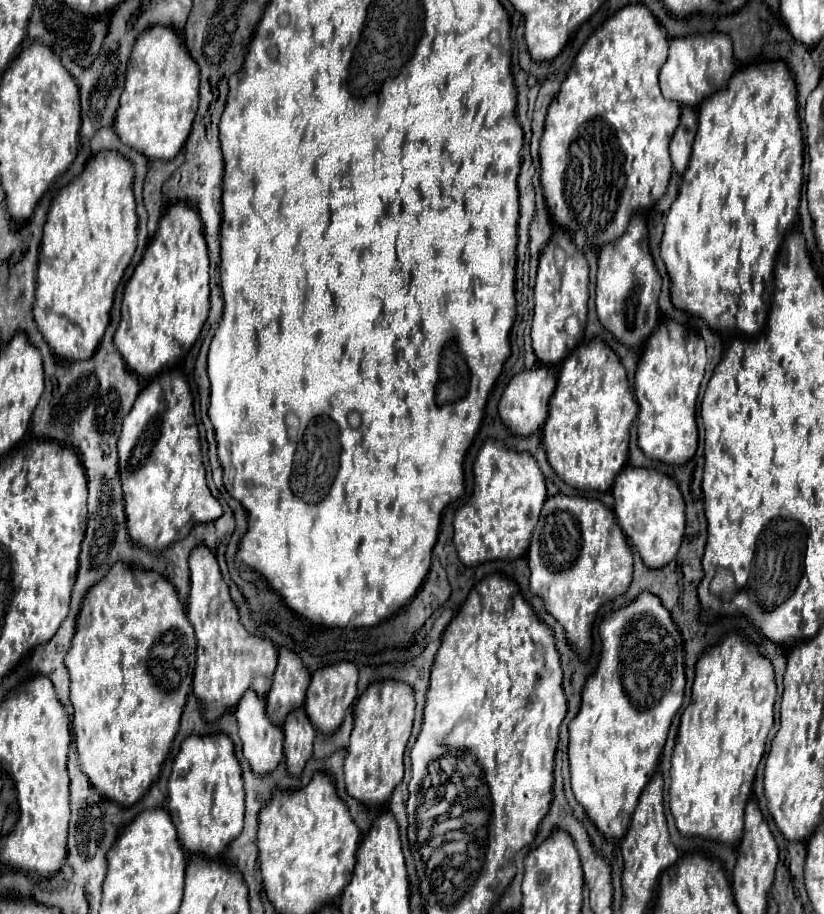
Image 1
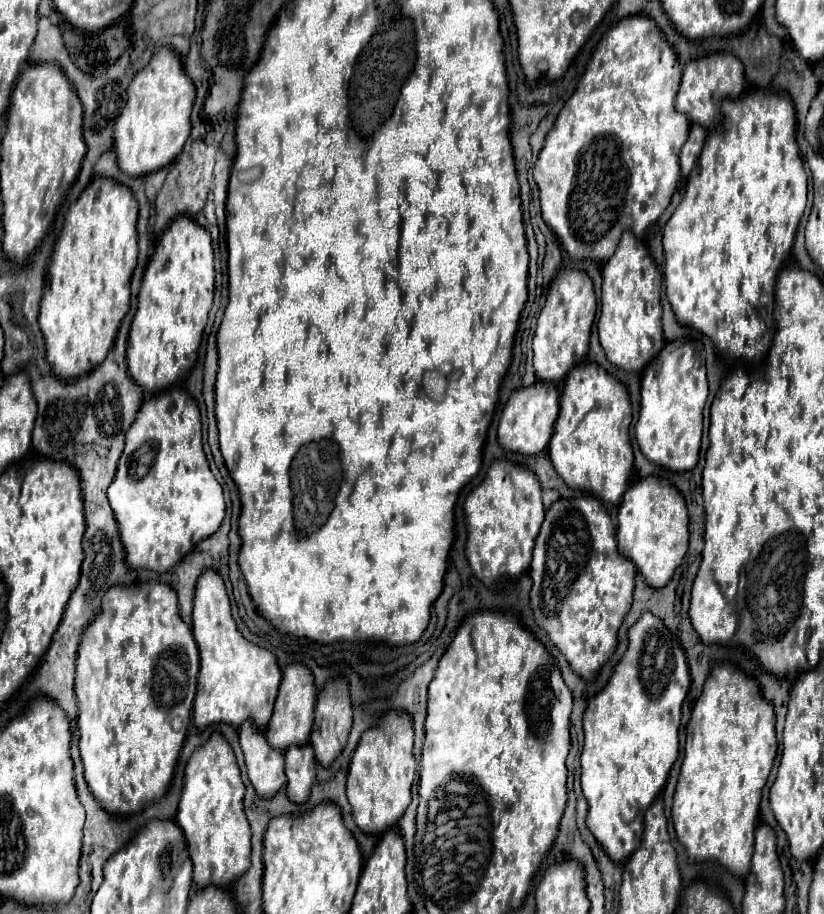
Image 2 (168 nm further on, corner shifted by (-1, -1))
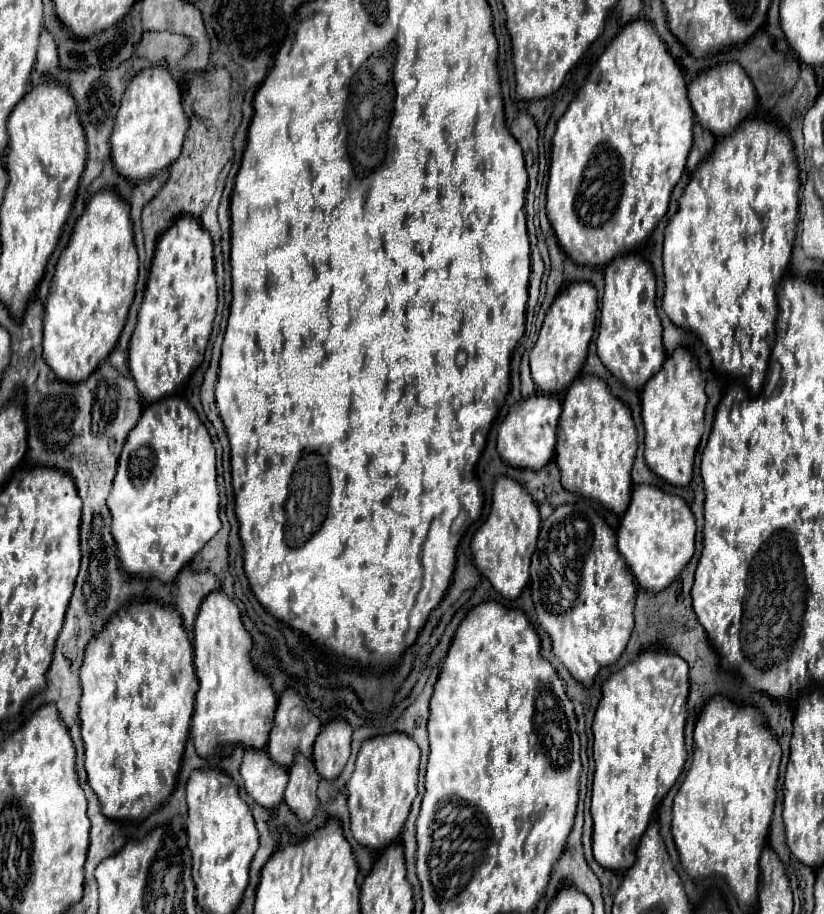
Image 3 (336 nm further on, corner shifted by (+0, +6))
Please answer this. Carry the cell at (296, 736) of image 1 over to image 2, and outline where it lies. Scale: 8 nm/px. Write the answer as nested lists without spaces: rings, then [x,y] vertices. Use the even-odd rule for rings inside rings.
[[[312,744],[290,746],[286,752],[286,778],[288,778],[288,796],[294,802],[306,802],[310,794],[310,786],[316,778],[316,758]]]

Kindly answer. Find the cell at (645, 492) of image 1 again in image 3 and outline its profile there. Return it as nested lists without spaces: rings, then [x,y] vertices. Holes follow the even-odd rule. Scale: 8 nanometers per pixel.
[[[639,485],[633,489],[627,513],[621,519],[617,549],[635,583],[647,593],[659,593],[679,577],[695,553],[695,517],[681,497],[653,485]]]

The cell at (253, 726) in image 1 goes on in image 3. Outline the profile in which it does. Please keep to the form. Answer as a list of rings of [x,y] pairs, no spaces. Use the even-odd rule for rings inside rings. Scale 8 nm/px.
[[[245,751],[241,763],[241,777],[245,781],[245,789],[255,803],[265,809],[273,809],[281,805],[289,773],[285,767],[273,763],[267,753],[255,755],[255,751]]]

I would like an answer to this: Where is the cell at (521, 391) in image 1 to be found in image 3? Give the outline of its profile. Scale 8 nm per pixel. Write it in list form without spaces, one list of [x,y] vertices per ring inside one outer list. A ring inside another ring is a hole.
[[[535,395],[511,407],[509,415],[503,419],[497,437],[497,451],[501,459],[517,469],[543,469],[555,453],[555,437],[561,415],[561,403],[553,395]]]

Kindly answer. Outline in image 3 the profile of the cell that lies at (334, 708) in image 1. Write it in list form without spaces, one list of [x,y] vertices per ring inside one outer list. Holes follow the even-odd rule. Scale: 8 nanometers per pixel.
[[[343,719],[327,723],[321,729],[313,749],[313,763],[317,773],[327,781],[337,779],[349,759],[349,753],[351,753],[351,725]]]

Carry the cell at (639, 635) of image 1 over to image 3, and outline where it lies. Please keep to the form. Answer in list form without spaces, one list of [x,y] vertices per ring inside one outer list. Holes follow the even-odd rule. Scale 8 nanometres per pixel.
[[[643,651],[635,661],[625,665],[621,671],[611,675],[603,683],[603,697],[595,711],[593,721],[593,757],[595,757],[595,779],[591,797],[593,817],[593,855],[595,861],[611,871],[627,871],[635,863],[635,851],[641,835],[645,833],[659,803],[673,787],[683,771],[687,749],[685,749],[685,717],[687,717],[687,663],[669,651]]]

